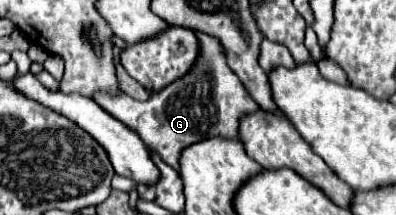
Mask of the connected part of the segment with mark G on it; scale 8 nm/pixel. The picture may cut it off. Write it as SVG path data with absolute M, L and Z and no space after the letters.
M196 31L198 37L198 59L190 67L190 71L178 81L166 85L162 91L154 93L148 101L136 101L126 93L106 93L96 91L94 101L106 109L114 119L122 121L128 129L136 131L140 139L150 147L158 149L160 157L174 169L178 169L178 157L182 149L192 143L210 139L210 137L226 137L238 139L238 125L242 115L258 109L256 101L246 91L244 83L226 63L226 51L218 37L210 37L206 33Z

